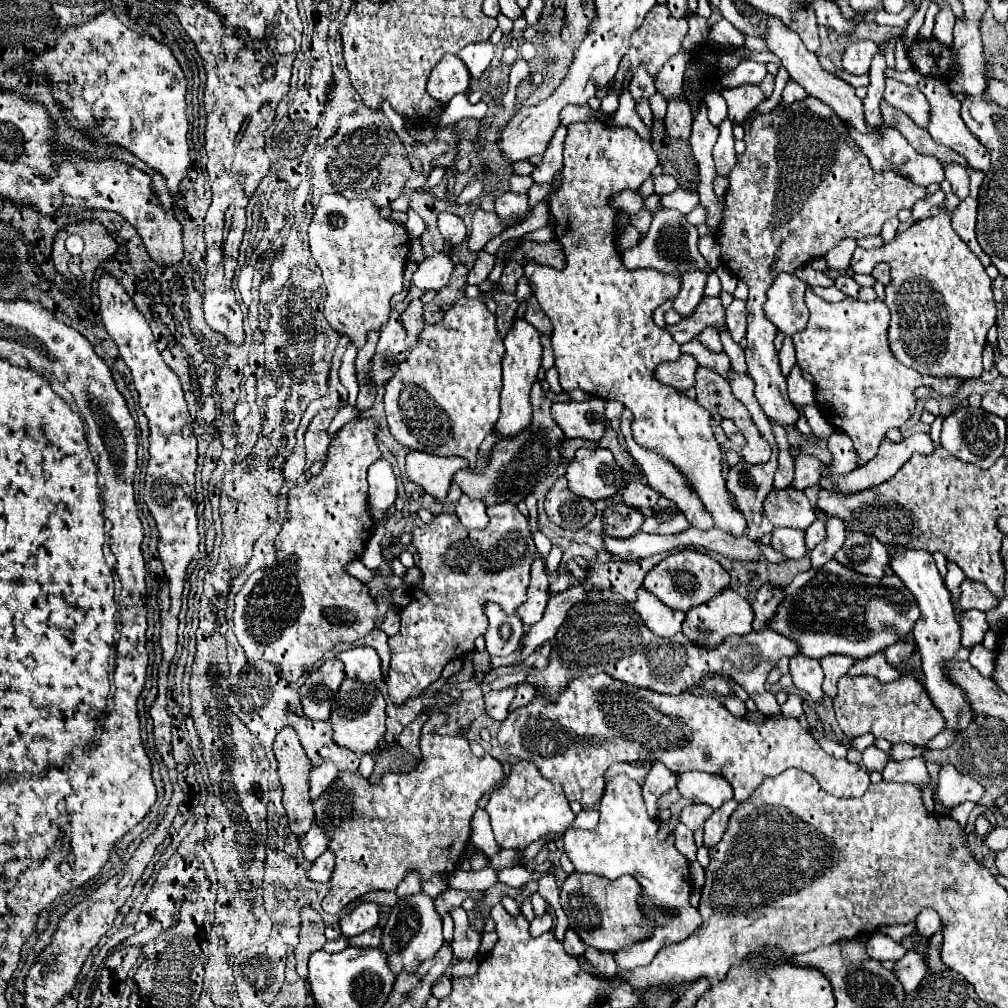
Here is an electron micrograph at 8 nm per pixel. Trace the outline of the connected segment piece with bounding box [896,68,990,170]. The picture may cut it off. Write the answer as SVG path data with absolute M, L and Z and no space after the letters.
M908 68L906 72L896 72L896 74L898 74L896 80L904 82L904 84L910 84L910 86L916 86L916 88L926 96L926 100L928 100L928 104L930 104L930 122L928 122L928 132L930 132L930 136L932 136L936 142L940 142L940 144L944 144L944 146L956 150L958 154L962 154L962 156L968 160L970 168L988 170L988 168L990 168L988 150L976 140L976 136L972 136L972 132L970 132L970 130L966 128L966 124L962 122L962 118L960 118L960 100L956 100L956 98L952 96L952 92L948 90L948 84L946 84L942 78L924 76L924 74L920 74L916 68Z

